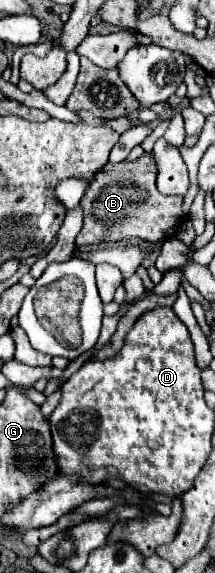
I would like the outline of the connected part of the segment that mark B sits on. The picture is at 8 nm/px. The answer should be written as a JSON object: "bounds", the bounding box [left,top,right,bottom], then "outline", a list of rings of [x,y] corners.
{"bounds":[76,153,182,245],"outline":[[[148,153],[136,161],[104,165],[96,173],[80,205],[84,207],[84,227],[76,237],[76,245],[120,241],[124,237],[140,237],[148,243],[158,243],[178,231],[178,221],[182,217],[182,197],[166,197],[158,193],[156,165],[154,157]]]}

